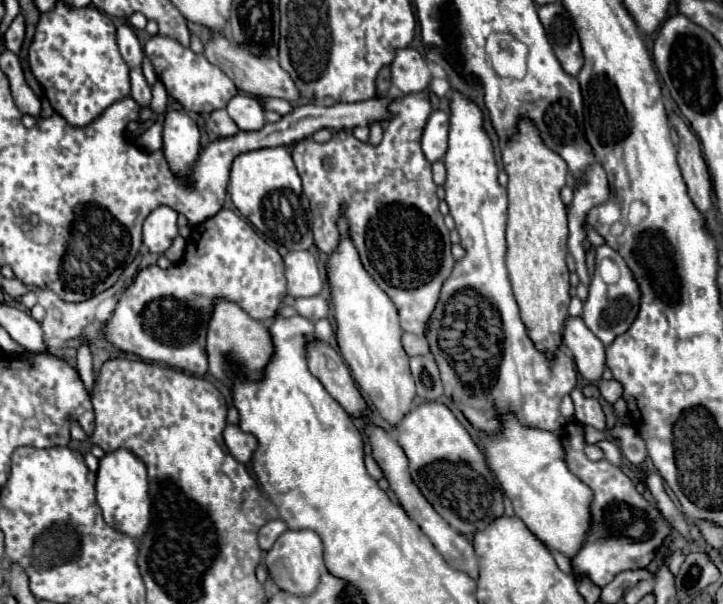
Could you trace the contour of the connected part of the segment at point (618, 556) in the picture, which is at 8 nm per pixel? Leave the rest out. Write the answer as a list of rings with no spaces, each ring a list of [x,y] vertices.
[[[579,422],[565,424],[561,430],[561,442],[567,452],[565,460],[569,470],[581,478],[595,494],[591,508],[591,528],[587,532],[587,540],[579,554],[573,558],[575,574],[587,574],[597,586],[609,584],[619,572],[645,568],[655,558],[657,550],[663,546],[665,538],[671,534],[671,526],[661,516],[661,512],[651,506],[637,490],[629,476],[621,472],[619,466],[611,462],[599,460],[593,462],[585,456],[585,438],[583,426]]]

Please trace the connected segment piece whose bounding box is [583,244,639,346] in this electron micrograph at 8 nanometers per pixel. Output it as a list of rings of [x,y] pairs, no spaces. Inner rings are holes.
[[[607,244],[603,246],[597,246],[595,248],[595,262],[601,262],[603,258],[611,258],[611,260],[619,260],[619,268],[621,268],[621,278],[617,284],[605,284],[599,276],[599,272],[595,270],[593,278],[591,278],[591,284],[589,284],[589,296],[587,300],[583,302],[583,322],[585,326],[605,344],[609,346],[619,334],[623,334],[631,322],[635,320],[637,312],[639,312],[639,288],[637,288],[637,282],[633,280],[633,274],[631,270],[627,268],[627,264],[623,262],[623,258],[613,250],[609,248]]]

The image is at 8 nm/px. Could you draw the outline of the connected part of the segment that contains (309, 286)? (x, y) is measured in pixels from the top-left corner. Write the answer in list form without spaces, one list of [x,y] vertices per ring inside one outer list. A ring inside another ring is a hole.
[[[309,250],[289,252],[285,258],[285,278],[287,294],[293,298],[317,296],[323,290],[323,276],[319,272],[317,260]]]

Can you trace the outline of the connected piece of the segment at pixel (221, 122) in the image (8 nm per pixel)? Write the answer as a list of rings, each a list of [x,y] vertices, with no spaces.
[[[213,110],[209,120],[207,120],[207,128],[213,130],[219,138],[225,138],[225,136],[233,136],[239,132],[237,124],[229,118],[227,110]]]

